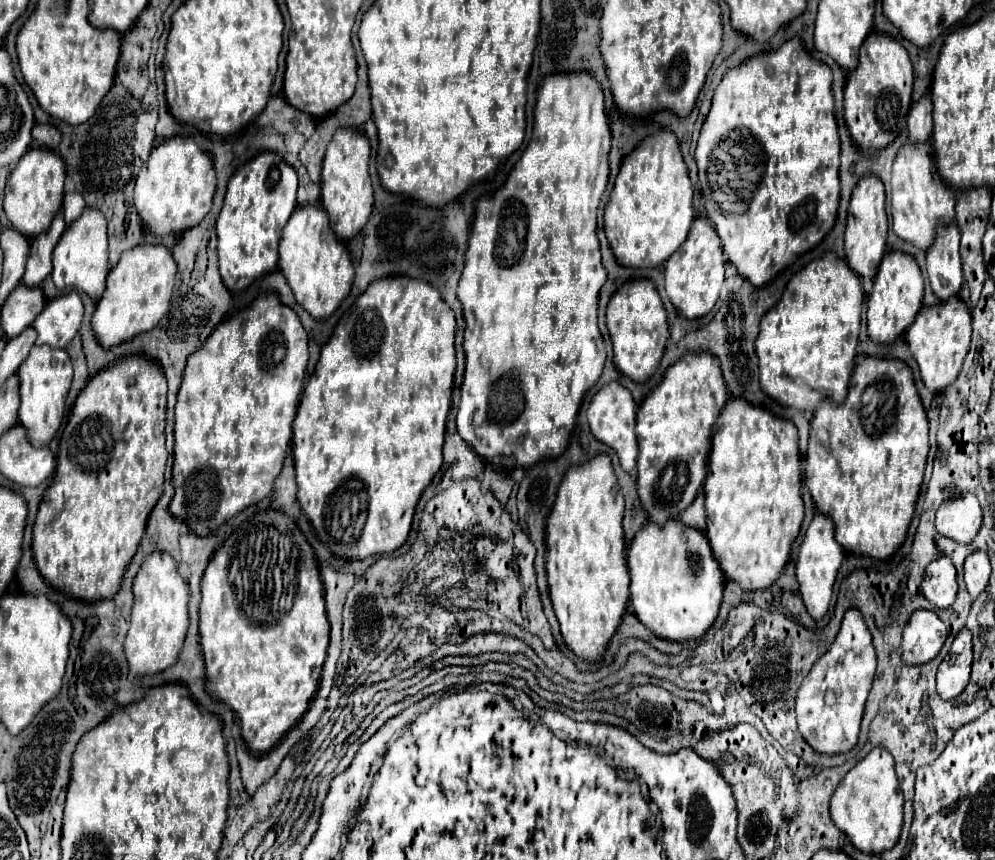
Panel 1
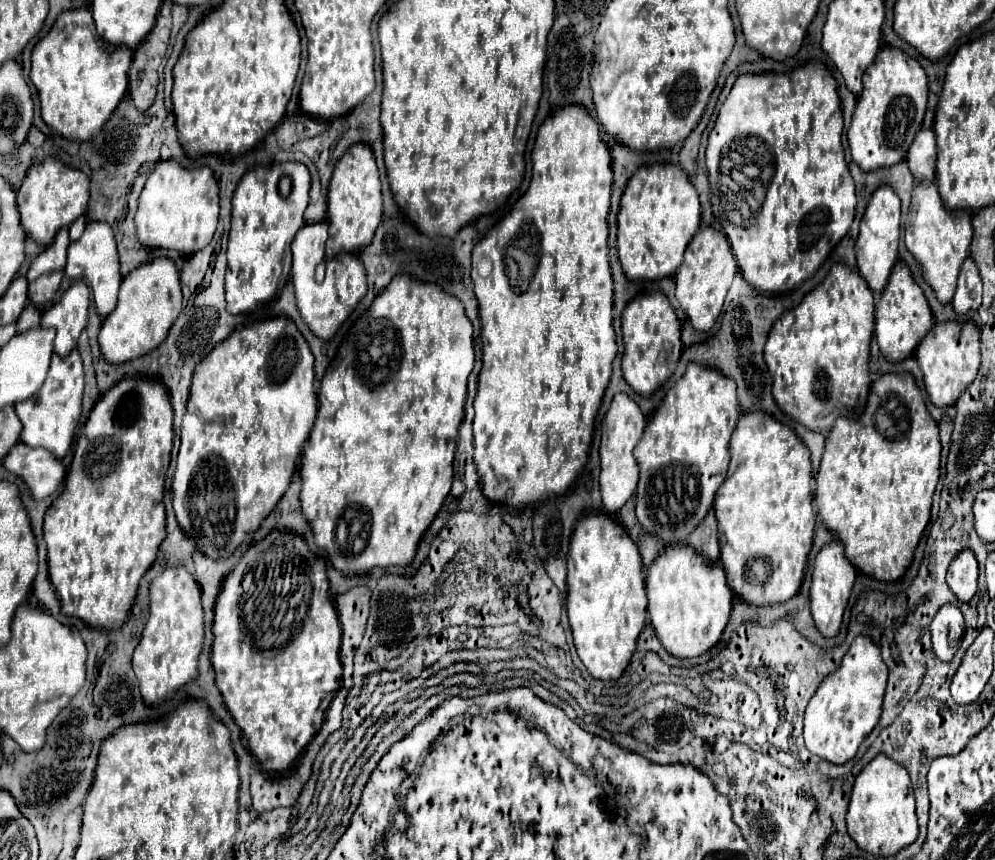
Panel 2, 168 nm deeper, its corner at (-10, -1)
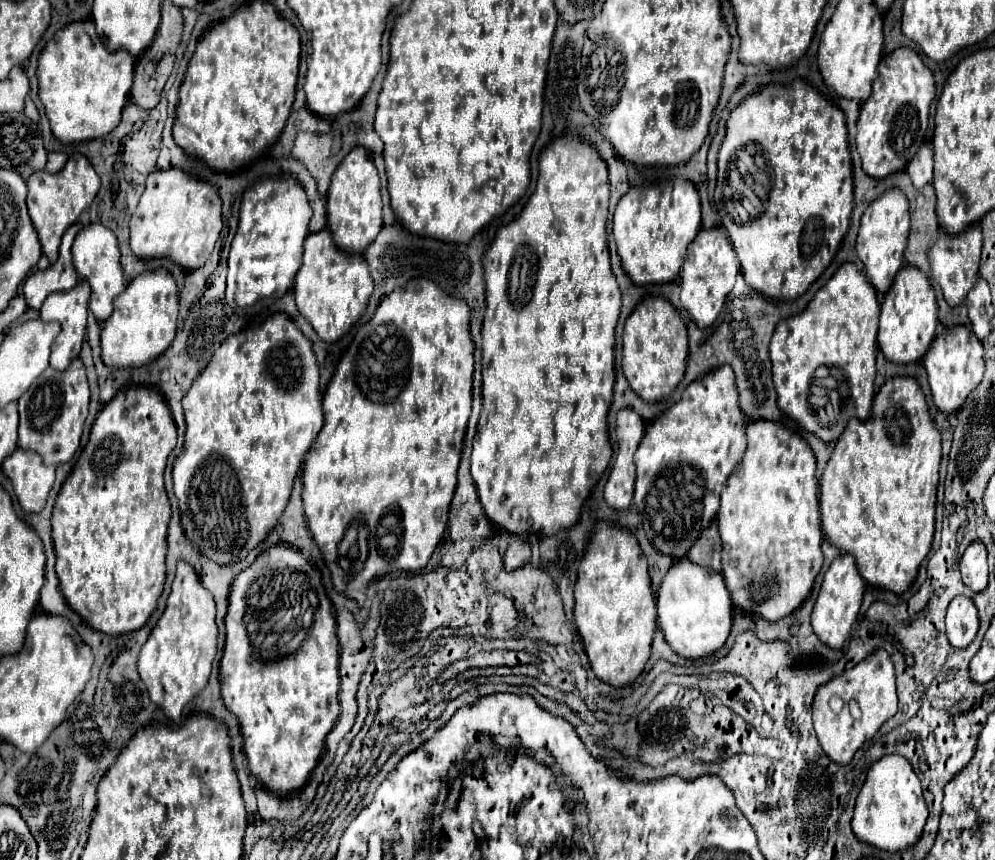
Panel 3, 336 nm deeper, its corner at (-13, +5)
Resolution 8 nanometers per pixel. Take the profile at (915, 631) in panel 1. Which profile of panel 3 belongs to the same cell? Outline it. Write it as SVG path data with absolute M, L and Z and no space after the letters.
M955 597L947 609L947 637L953 647L967 647L979 631L979 613L969 597Z

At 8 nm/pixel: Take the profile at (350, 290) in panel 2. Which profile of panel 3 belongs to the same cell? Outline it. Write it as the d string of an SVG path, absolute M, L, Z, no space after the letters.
M327 229L311 233L305 239L303 265L295 277L293 295L299 313L311 323L321 341L335 343L361 319L373 293L373 279L363 255L347 255L339 251Z

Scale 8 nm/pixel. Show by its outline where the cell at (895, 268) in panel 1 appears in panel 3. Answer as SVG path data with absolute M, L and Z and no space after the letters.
M911 265L903 267L897 273L897 277L895 277L895 281L893 281L891 289L887 291L885 301L881 305L879 335L877 335L877 343L879 343L881 353L889 361L899 363L899 365L921 361L935 339L937 325L939 325L939 319L937 319L935 291L933 291L929 279L917 267L911 267Z

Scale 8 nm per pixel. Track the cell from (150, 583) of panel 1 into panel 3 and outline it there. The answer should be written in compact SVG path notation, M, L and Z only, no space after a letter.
M179 561L167 609L143 645L137 665L139 677L149 691L149 699L159 705L169 719L179 721L183 707L207 685L215 655L217 625L213 595L201 585L195 569L189 563Z

